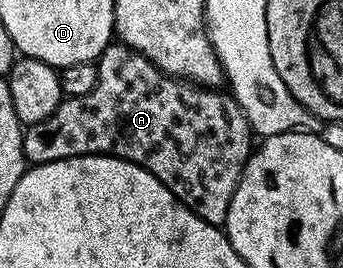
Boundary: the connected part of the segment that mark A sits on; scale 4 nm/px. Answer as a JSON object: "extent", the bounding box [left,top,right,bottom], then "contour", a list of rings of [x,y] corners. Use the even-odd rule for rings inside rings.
{"extent":[23,42,253,226],"contour":[[[118,42],[108,44],[107,49],[100,54],[97,63],[99,66],[99,81],[97,86],[93,86],[93,90],[89,94],[84,96],[68,96],[59,103],[57,110],[53,114],[49,114],[49,118],[45,118],[36,124],[26,125],[23,133],[23,149],[28,161],[32,165],[37,165],[44,164],[45,162],[57,162],[58,160],[73,158],[74,156],[116,156],[122,160],[133,162],[145,170],[149,170],[149,174],[157,177],[185,207],[193,210],[193,214],[205,218],[205,222],[220,226],[226,225],[227,215],[229,214],[229,202],[233,198],[233,190],[237,190],[240,174],[243,173],[243,168],[247,164],[253,148],[253,143],[251,144],[253,134],[250,130],[250,124],[239,103],[235,101],[235,97],[230,94],[222,96],[222,91],[201,88],[186,82],[180,83],[178,79],[164,76],[161,69],[153,66],[153,62],[149,62],[149,58],[145,58],[137,50],[133,50],[129,46]]]}

